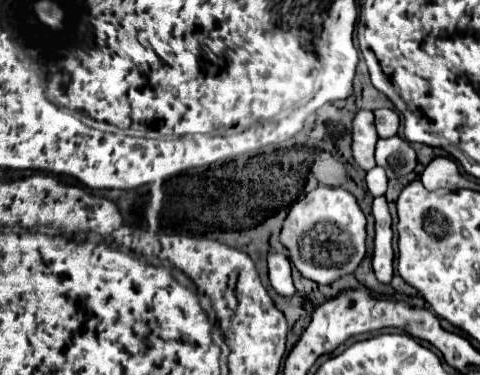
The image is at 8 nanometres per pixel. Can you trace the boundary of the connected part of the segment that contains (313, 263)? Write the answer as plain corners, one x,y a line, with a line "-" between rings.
318,186
292,206
280,230
280,242
286,246
292,264
304,278
316,284
332,284
346,274
354,274
364,260
366,216
356,196
348,190

